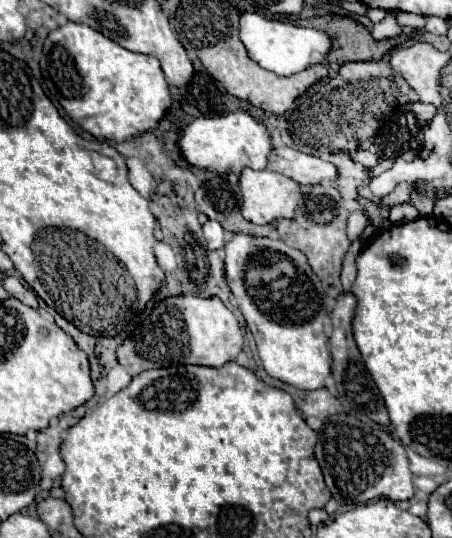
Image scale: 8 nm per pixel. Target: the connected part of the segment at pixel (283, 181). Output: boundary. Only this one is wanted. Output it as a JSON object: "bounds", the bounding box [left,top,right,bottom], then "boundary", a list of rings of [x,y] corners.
{"bounds":[239,168,301,224],"boundary":[[[245,168],[241,172],[239,186],[241,186],[241,194],[243,194],[243,208],[241,208],[243,218],[253,224],[271,224],[273,220],[279,220],[279,218],[293,218],[295,208],[301,200],[299,184],[287,176],[271,172],[271,170],[257,172],[257,170]]]}

